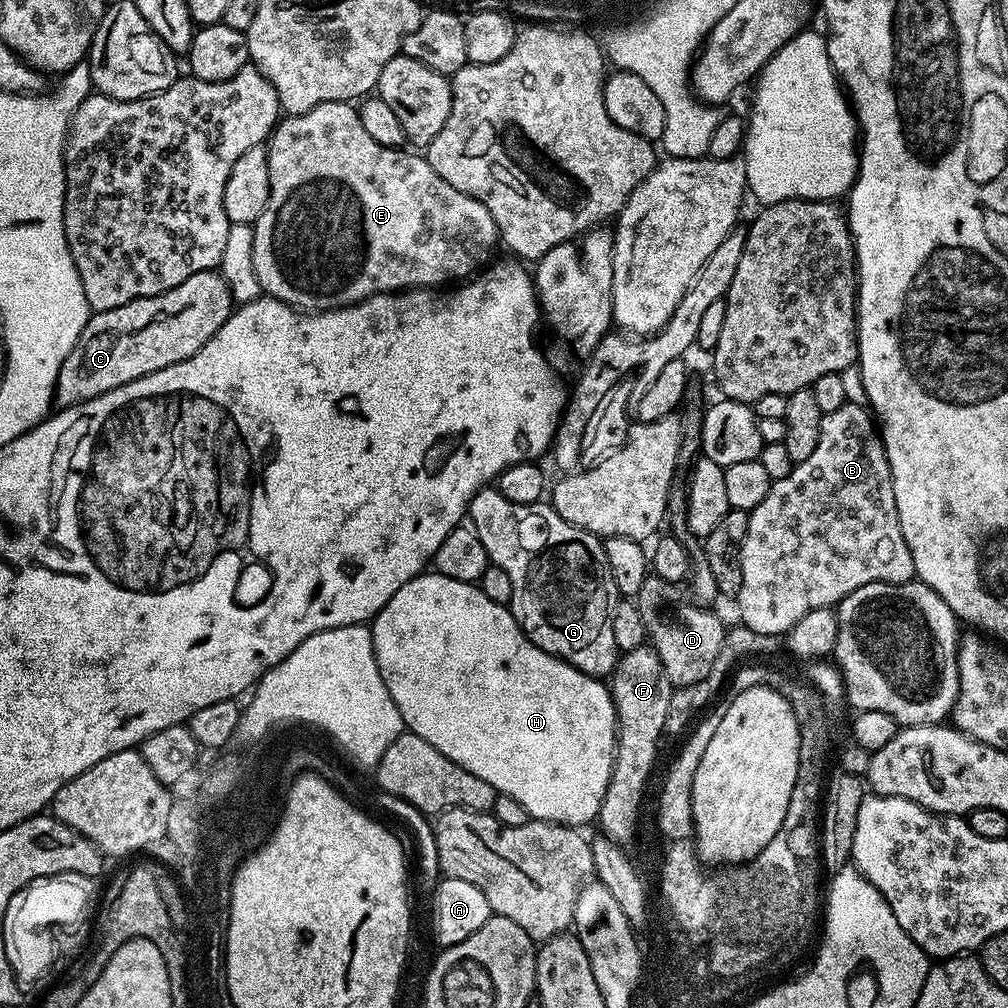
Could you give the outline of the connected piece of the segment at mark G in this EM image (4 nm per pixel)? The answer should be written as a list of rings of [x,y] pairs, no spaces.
[[[495,486],[483,488],[468,503],[466,516],[471,527],[476,529],[478,538],[482,538],[482,546],[486,546],[489,561],[506,570],[510,586],[514,586],[510,611],[530,642],[534,642],[534,646],[543,652],[565,660],[587,676],[611,677],[616,671],[618,659],[612,625],[612,607],[616,605],[618,593],[614,574],[610,574],[610,562],[606,562],[604,540],[593,532],[566,522],[566,518],[553,510],[551,503],[510,502]]]

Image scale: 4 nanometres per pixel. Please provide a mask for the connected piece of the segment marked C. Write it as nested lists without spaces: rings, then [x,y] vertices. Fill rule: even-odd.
[[[213,270],[190,274],[186,282],[157,296],[131,300],[126,302],[126,306],[118,306],[114,310],[92,312],[74,350],[70,350],[66,362],[62,362],[62,370],[58,370],[55,403],[60,408],[81,404],[118,386],[126,386],[126,382],[134,382],[146,374],[154,374],[154,370],[162,370],[166,366],[174,366],[174,362],[190,358],[228,321],[233,311],[232,291],[219,271]]]

